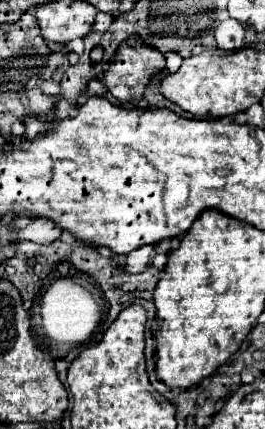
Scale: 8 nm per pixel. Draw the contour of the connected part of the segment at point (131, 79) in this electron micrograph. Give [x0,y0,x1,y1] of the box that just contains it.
[105,37,165,105]

